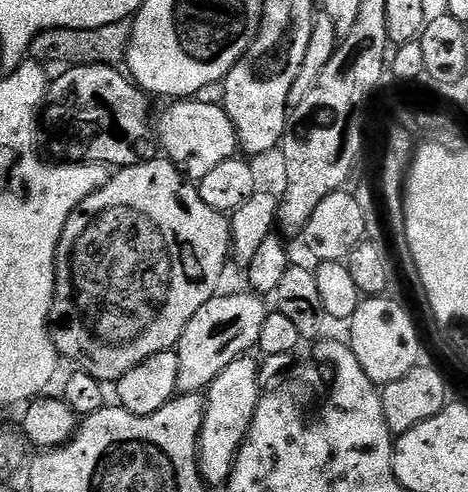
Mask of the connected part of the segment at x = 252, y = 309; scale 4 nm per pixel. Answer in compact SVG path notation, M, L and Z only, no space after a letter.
M256 293L249 295L213 296L191 321L187 321L187 329L183 329L183 337L175 348L179 357L179 381L177 390L181 393L201 393L217 380L219 373L227 369L236 359L248 356L259 341L259 333L263 333L267 303Z

